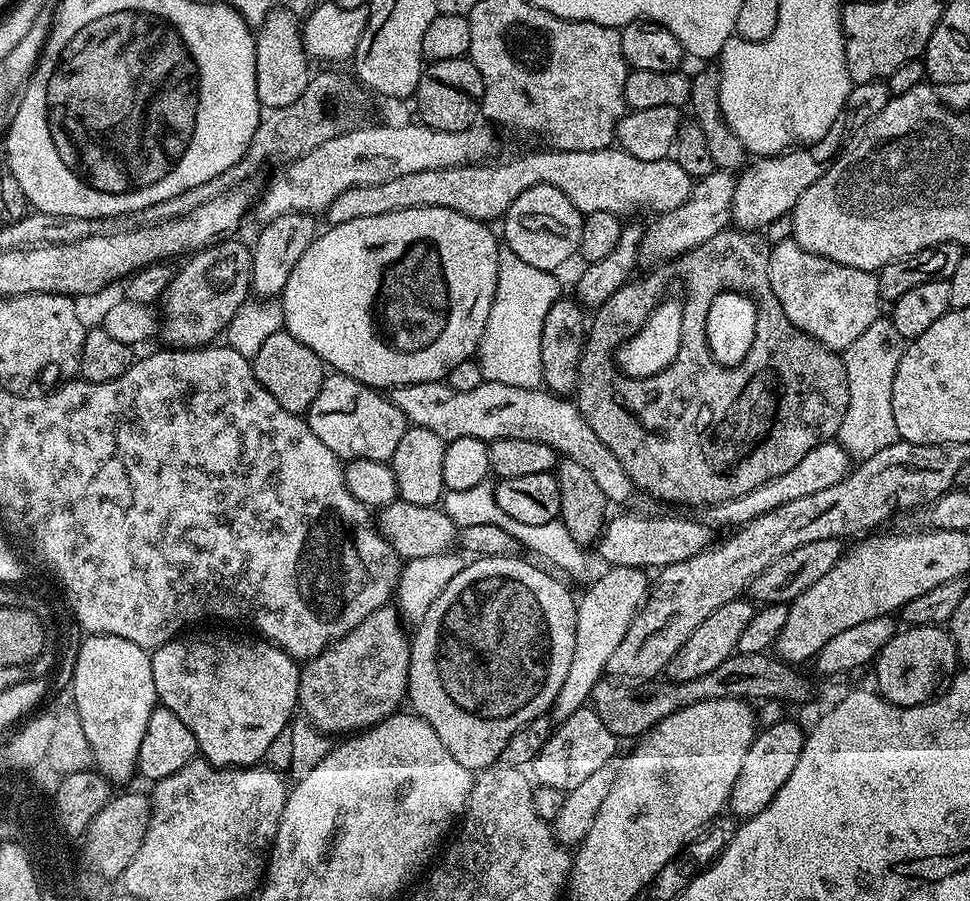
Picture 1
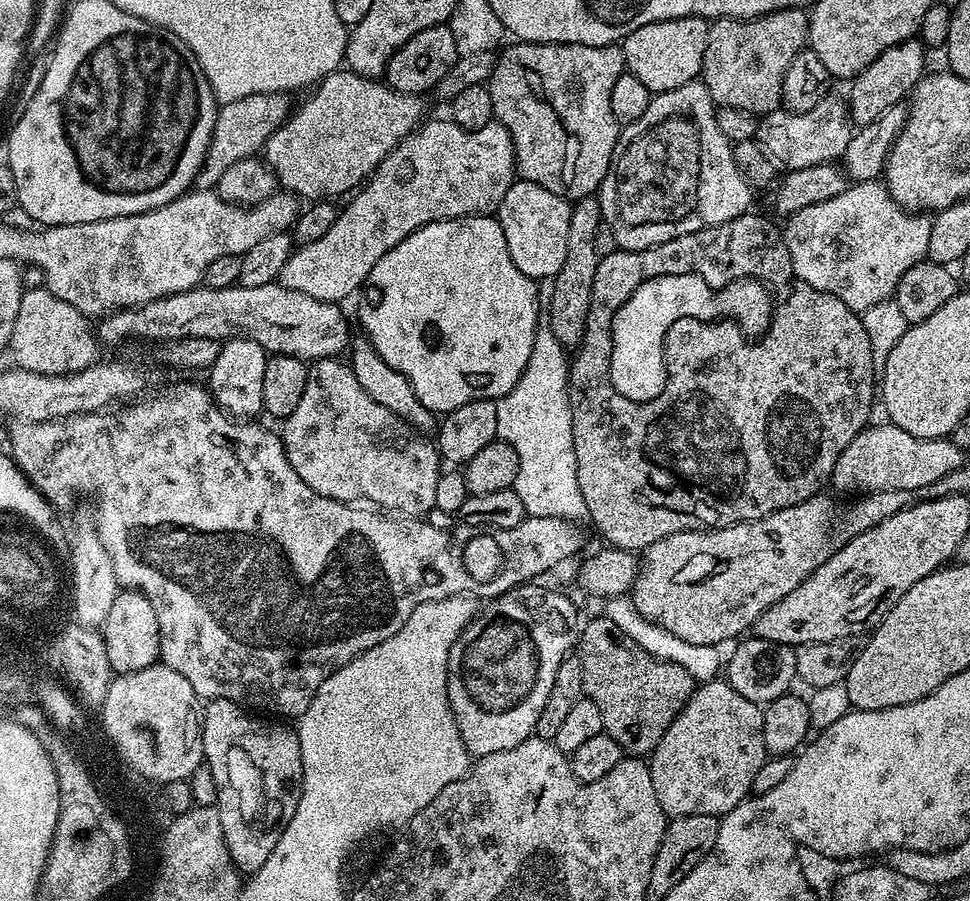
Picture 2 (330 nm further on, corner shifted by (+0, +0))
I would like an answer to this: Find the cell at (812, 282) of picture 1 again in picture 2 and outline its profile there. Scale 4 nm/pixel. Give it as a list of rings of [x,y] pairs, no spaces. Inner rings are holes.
[[[875,179],[853,183],[837,197],[826,198],[826,202],[814,202],[814,206],[793,212],[785,224],[788,225],[783,225],[782,235],[793,262],[793,277],[826,294],[834,294],[834,298],[842,298],[842,302],[852,304],[855,301],[864,306],[893,299],[902,274],[927,257],[932,216],[903,208],[894,202],[888,187]]]

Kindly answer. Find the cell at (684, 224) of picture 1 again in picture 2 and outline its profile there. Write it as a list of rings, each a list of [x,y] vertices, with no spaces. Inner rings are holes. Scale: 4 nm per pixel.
[[[825,94],[818,106],[808,112],[777,110],[759,117],[755,139],[769,153],[777,165],[785,169],[805,168],[839,161],[850,142],[854,125],[848,114],[848,105],[833,94]]]

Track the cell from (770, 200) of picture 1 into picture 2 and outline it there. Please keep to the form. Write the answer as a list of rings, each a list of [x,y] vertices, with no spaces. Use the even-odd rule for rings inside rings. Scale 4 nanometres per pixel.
[[[909,38],[903,40],[900,44],[890,46],[866,66],[851,81],[846,103],[848,105],[848,114],[853,125],[869,124],[877,120],[890,106],[907,101],[910,93],[916,84],[920,81],[921,76],[925,75],[924,68],[925,45],[919,39]]]

